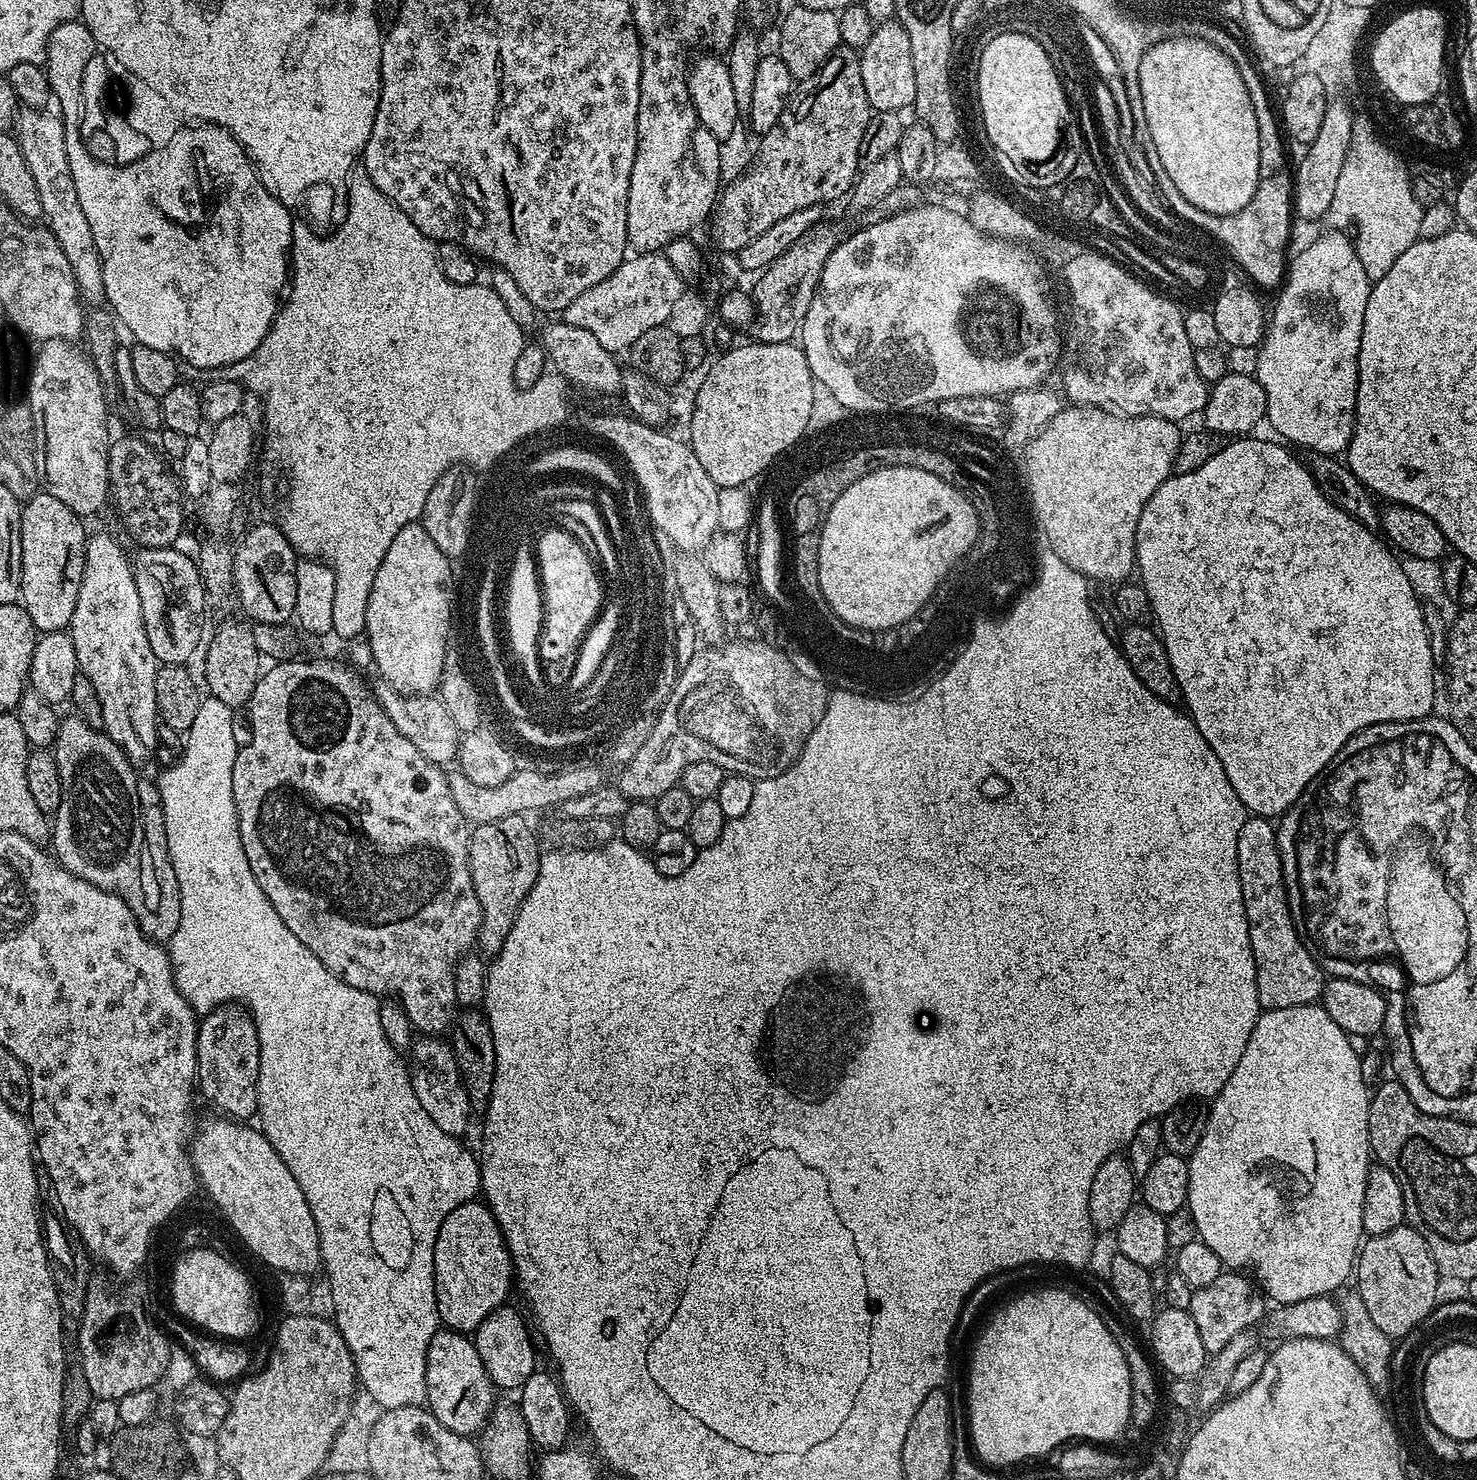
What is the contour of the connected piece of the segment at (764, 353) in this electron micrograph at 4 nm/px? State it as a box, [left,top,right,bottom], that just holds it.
[690,342,818,489]

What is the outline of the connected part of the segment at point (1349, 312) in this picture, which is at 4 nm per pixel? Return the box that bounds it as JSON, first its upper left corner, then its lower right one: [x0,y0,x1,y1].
[1254,230,1373,457]

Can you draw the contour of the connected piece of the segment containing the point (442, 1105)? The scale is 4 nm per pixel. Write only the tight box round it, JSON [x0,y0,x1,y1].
[410,1035,474,1138]

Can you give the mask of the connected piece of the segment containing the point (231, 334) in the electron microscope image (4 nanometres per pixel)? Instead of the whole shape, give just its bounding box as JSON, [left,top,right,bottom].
[66,123,294,368]

